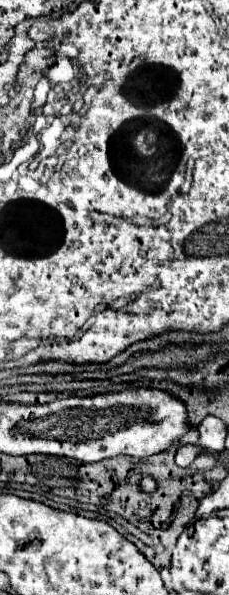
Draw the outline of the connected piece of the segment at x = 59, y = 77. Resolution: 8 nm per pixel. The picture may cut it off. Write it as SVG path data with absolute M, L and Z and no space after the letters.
M54 55L51 61L52 65L49 68L50 82L69 82L75 78L77 71L69 58Z

